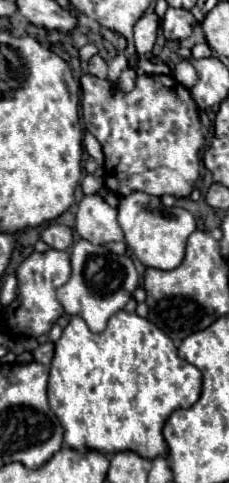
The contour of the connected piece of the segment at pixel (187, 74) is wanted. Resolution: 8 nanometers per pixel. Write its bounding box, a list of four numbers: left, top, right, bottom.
[175,60,199,88]

